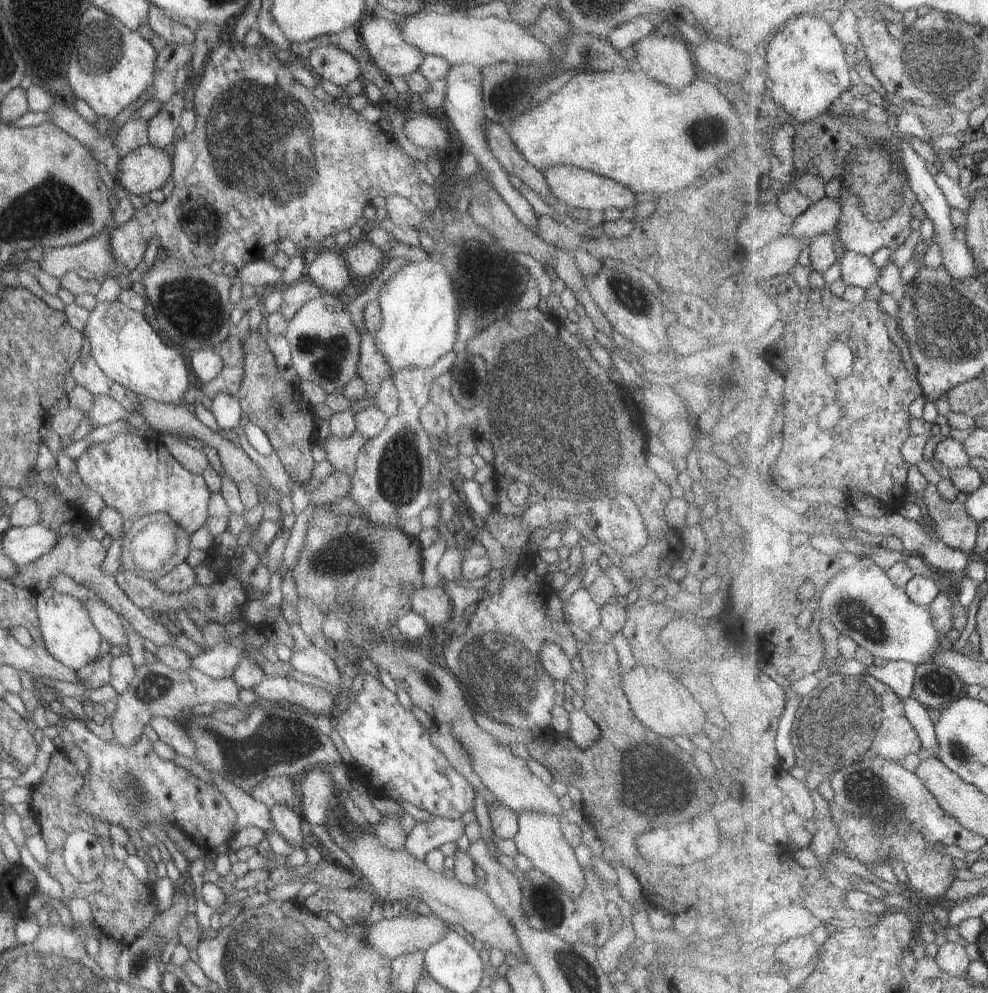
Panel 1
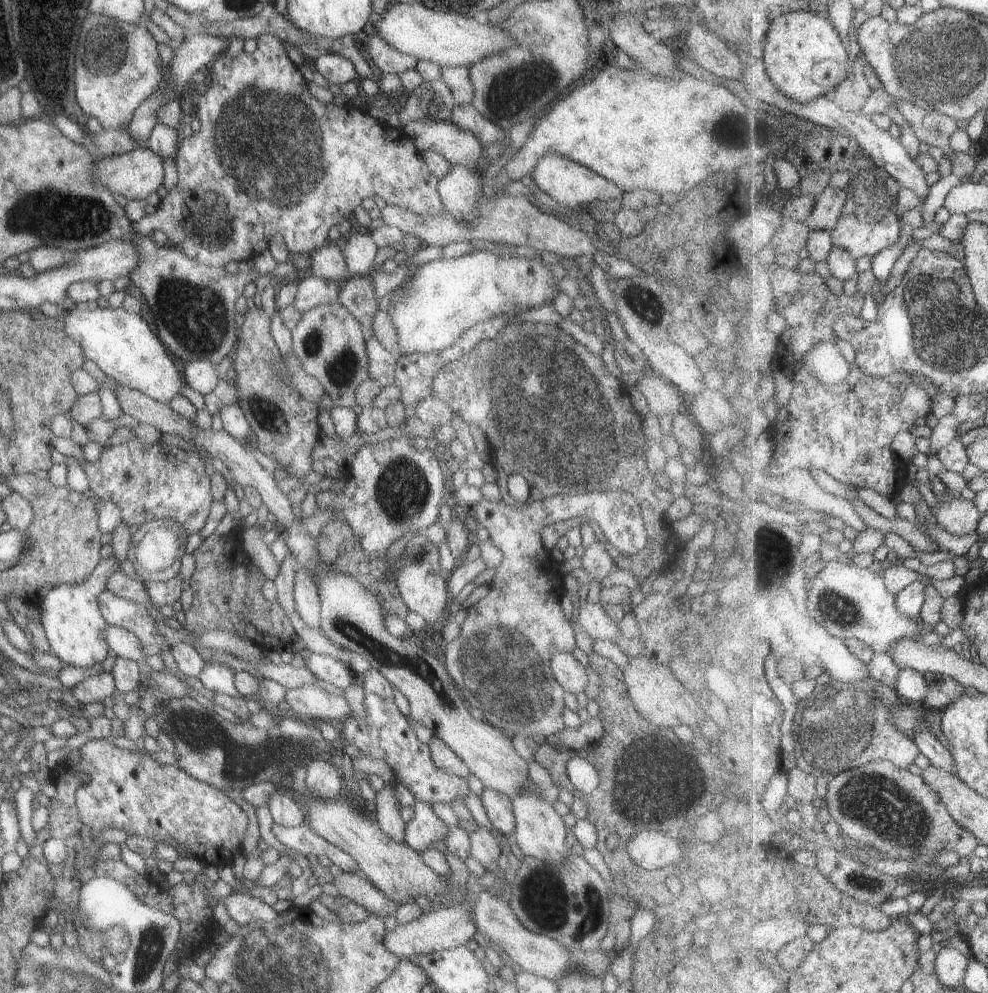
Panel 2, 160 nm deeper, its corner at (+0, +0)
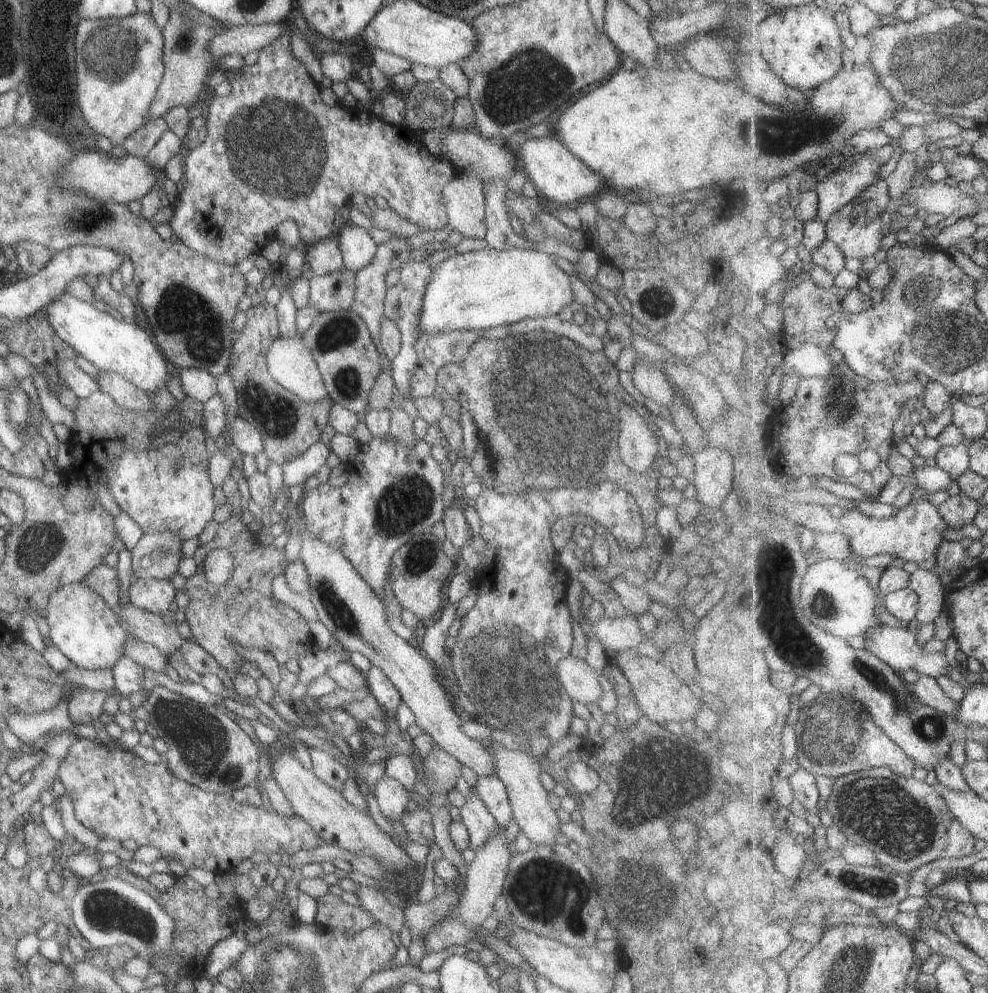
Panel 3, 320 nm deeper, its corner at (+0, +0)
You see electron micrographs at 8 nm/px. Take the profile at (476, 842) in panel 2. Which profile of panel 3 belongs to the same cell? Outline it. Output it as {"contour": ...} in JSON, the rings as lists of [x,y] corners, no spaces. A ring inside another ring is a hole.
{"contour":[[[473,788],[471,790],[472,792],[465,798],[465,803],[458,809],[460,821],[466,826],[468,848],[475,850],[489,837],[492,837],[499,830],[499,826]]]}

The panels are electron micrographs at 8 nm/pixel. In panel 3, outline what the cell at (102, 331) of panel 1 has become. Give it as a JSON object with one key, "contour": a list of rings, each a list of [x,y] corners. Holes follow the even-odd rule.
{"contour":[[[64,292],[48,302],[41,311],[46,314],[46,321],[57,338],[94,364],[98,371],[114,372],[147,394],[166,384],[169,374],[165,358],[151,340],[149,332],[139,328],[132,320],[120,320],[99,311],[90,302],[71,298]]]}

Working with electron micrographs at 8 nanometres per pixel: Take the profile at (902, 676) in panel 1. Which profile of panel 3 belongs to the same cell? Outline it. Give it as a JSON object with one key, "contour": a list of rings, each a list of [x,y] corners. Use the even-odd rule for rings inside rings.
{"contour":[[[921,675],[917,682],[910,685],[910,688],[923,704],[929,705],[950,717],[958,715],[960,702],[953,700],[941,688],[937,678]]]}

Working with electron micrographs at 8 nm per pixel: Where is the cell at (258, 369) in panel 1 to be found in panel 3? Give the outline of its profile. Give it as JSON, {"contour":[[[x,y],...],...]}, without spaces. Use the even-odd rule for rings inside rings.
{"contour":[[[263,300],[244,313],[246,322],[241,331],[233,334],[226,372],[236,390],[237,414],[250,422],[262,436],[262,452],[269,462],[282,464],[297,458],[320,440],[319,435],[328,423],[333,402],[326,396],[317,402],[306,403],[279,386],[270,377],[265,364],[265,353],[278,337],[274,306]]]}

